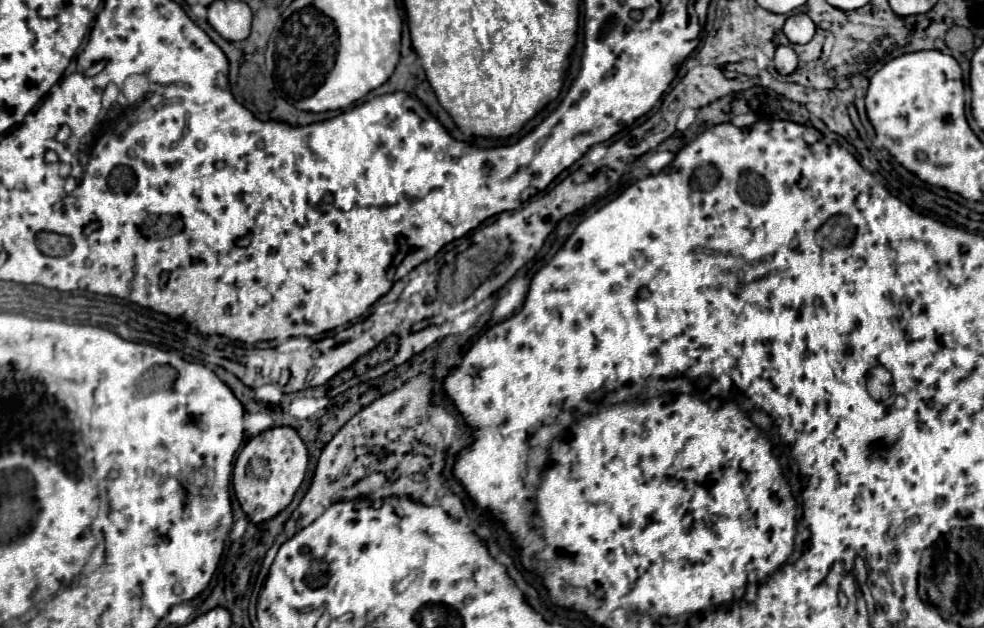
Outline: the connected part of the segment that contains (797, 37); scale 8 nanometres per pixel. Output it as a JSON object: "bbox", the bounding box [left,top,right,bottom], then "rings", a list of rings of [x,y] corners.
{"bbox":[783,14,815,44],"rings":[[[795,14],[787,18],[783,32],[791,44],[807,44],[815,36],[815,24],[807,14]]]}

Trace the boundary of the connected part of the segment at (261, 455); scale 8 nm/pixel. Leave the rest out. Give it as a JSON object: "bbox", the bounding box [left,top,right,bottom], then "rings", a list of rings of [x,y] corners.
{"bbox":[233,428,307,524],"rings":[[[269,428],[251,438],[239,452],[233,466],[233,488],[243,512],[253,524],[269,520],[285,510],[307,470],[307,448],[293,428]]]}

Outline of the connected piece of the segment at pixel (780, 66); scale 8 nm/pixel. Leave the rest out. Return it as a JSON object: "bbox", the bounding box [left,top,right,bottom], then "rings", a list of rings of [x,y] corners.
{"bbox":[773,46,797,76],"rings":[[[779,46],[779,48],[775,50],[773,62],[775,62],[777,72],[783,74],[783,76],[787,76],[787,74],[793,74],[795,68],[797,68],[797,54],[795,54],[793,48],[789,48],[789,46]]]}

